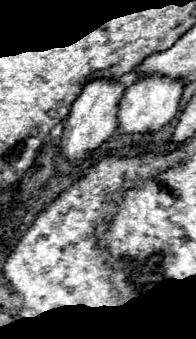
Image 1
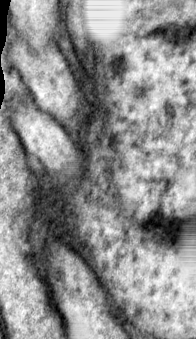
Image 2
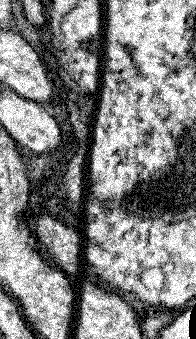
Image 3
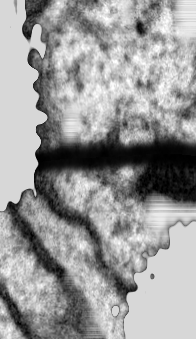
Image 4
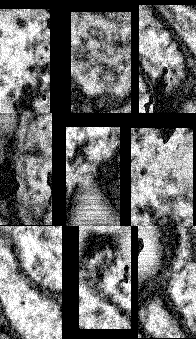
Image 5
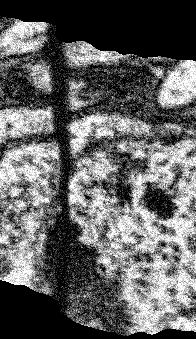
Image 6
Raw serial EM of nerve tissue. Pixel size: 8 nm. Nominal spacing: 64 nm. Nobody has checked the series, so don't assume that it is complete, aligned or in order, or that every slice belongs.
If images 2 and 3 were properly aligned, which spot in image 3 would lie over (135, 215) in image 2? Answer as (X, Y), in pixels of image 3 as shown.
(113, 189)

